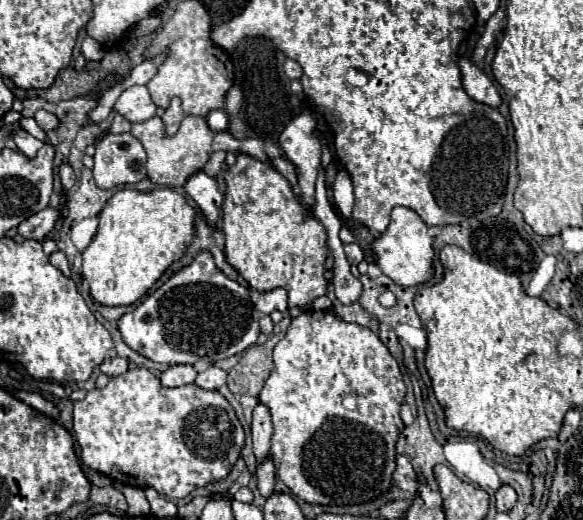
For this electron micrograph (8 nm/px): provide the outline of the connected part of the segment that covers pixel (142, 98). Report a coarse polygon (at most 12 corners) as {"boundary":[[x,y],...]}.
{"boundary":[[130,87],[114,109],[130,123],[148,121],[156,105],[146,87]]}

